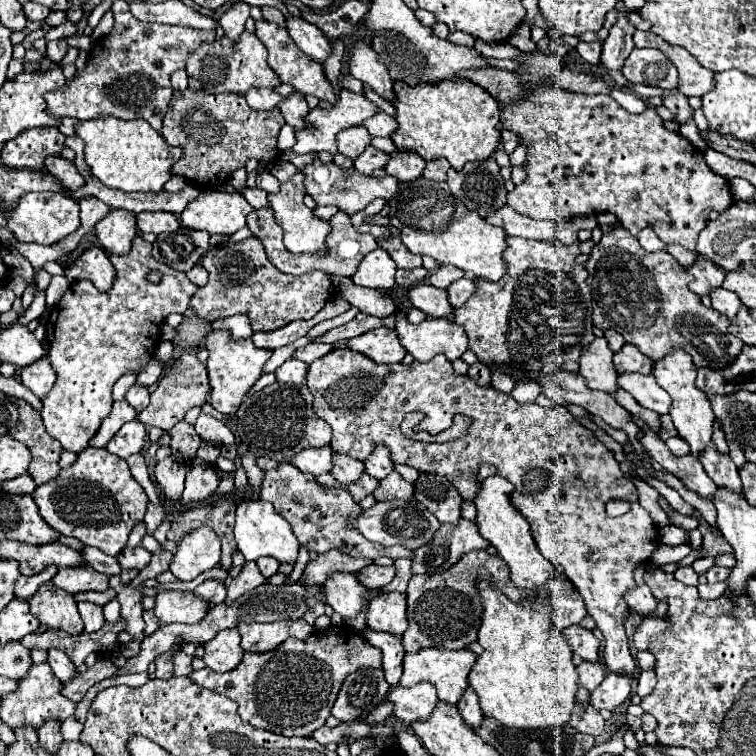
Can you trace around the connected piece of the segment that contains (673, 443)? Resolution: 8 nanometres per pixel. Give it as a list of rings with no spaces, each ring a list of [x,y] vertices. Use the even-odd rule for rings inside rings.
[[[680,436],[668,438],[668,440],[666,440],[666,444],[668,444],[668,448],[670,448],[676,456],[686,456],[686,454],[690,454],[690,446],[688,446]]]

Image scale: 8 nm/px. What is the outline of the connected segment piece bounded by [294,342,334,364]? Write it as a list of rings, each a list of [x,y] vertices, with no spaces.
[[[310,342],[310,344],[306,344],[304,348],[298,348],[298,350],[294,352],[294,358],[298,358],[298,360],[310,364],[310,362],[318,360],[320,356],[332,352],[332,350],[334,350],[332,344],[318,344],[318,342]]]

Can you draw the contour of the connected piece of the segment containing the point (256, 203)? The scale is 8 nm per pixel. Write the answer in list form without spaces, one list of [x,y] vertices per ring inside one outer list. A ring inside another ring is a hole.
[[[244,188],[242,192],[240,192],[242,196],[246,196],[246,200],[254,206],[254,208],[264,208],[264,206],[268,206],[268,194],[264,192],[264,190],[260,190],[260,188]]]

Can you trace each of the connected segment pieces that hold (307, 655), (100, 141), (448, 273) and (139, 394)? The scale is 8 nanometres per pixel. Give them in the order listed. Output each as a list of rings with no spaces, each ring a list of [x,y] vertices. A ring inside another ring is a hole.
[[[340,624],[340,626],[328,626],[326,630],[316,630],[308,640],[294,640],[294,638],[286,640],[270,652],[262,652],[262,654],[244,652],[242,662],[234,670],[224,674],[218,674],[210,668],[194,670],[190,674],[190,680],[234,700],[238,704],[238,714],[242,716],[242,720],[246,720],[248,724],[260,730],[268,730],[282,736],[310,736],[314,730],[326,724],[334,700],[338,696],[338,690],[342,688],[346,676],[350,676],[352,672],[364,666],[382,668],[382,652],[370,646],[368,640],[354,628]]]
[[[98,116],[74,126],[84,140],[84,158],[92,174],[108,188],[124,192],[160,192],[170,180],[170,168],[182,156],[180,148],[166,144],[166,140],[144,120],[118,120],[114,116]]]
[[[438,266],[430,276],[430,284],[436,288],[448,288],[452,282],[464,278],[464,270],[456,266]]]
[[[134,384],[134,386],[126,392],[126,400],[132,404],[132,408],[136,408],[136,412],[142,412],[142,410],[148,406],[148,398],[150,398],[148,388],[144,388],[144,386],[140,386],[140,384]]]

